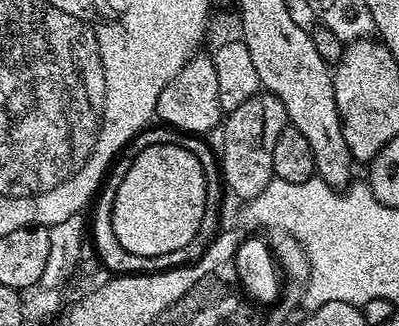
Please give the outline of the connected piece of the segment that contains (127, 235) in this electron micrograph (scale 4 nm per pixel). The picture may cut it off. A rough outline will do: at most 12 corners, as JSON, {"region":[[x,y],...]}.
{"region":[[148,146],[116,190],[124,250],[172,254],[202,225],[205,172]]}

